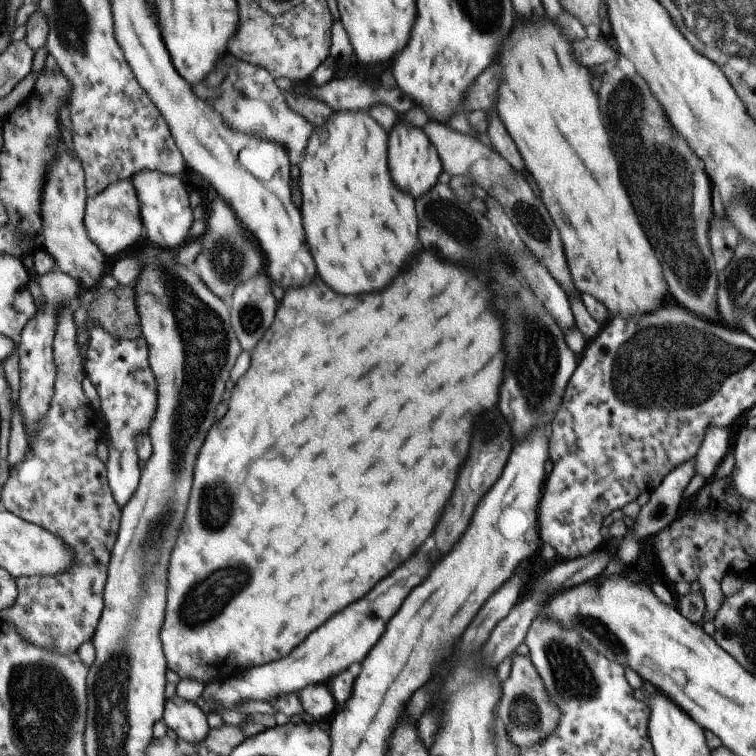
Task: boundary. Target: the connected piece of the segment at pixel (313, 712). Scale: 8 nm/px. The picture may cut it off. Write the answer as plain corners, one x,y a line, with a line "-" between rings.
325,683
313,684
298,692
303,710
312,718
331,718
338,704
332,698
330,685

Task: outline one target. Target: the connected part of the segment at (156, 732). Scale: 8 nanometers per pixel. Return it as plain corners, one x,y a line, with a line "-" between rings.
177,694
165,699
162,720
152,728
153,737
165,736
167,728
172,728
178,737
191,743
204,740
211,729
205,712
196,702
181,699

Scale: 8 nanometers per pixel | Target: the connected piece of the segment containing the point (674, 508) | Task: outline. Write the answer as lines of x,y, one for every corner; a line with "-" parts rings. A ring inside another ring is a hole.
692,457
671,470
662,479
660,486
649,492
650,498
640,507
632,526
637,542
651,538
678,517
682,494
696,474
696,461

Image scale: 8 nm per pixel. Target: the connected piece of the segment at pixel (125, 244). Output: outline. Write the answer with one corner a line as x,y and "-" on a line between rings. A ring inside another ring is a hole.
131,180
119,181
107,187
101,194
88,199
84,226
90,240
100,248
105,257
123,256
135,249
143,241
144,229
140,214
137,191

